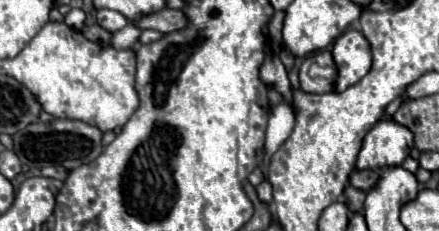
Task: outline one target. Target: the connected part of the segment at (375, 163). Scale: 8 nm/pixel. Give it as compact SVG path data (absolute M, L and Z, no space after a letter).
M378 120L364 136L356 168L366 170L400 166L412 148L414 136L408 128L402 128L402 124L394 124L394 120Z

